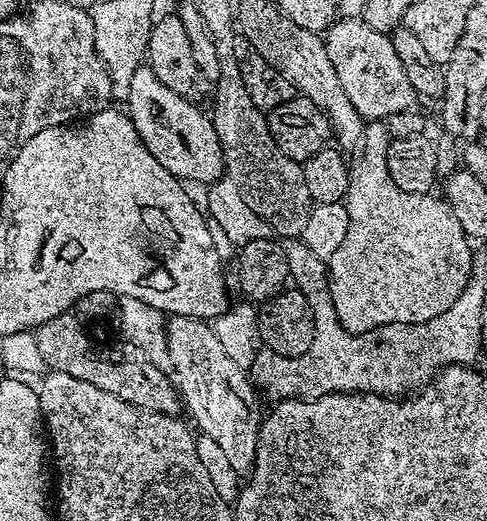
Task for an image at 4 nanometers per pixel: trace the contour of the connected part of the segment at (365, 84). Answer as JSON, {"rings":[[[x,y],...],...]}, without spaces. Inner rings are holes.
{"rings":[[[339,17],[327,28],[325,42],[329,61],[333,61],[333,69],[362,119],[386,121],[393,113],[410,111],[416,106],[417,92],[405,75],[405,65],[401,65],[388,32],[373,29],[358,17]]]}

